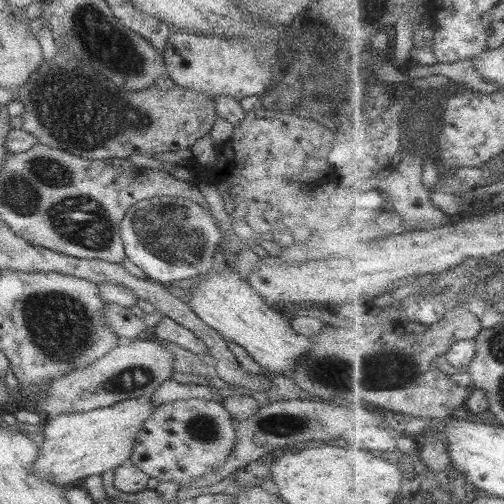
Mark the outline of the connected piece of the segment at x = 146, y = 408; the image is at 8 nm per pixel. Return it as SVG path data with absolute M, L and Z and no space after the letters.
M149 396L130 398L113 406L88 412L74 412L50 418L38 434L40 442L38 459L32 472L38 477L60 486L69 486L74 480L101 475L128 462L133 453L136 435L152 416L157 404Z

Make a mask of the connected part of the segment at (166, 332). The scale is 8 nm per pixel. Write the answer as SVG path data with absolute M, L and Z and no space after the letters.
M169 316L164 317L157 323L156 336L160 342L173 342L186 350L198 354L208 355L210 349L191 330L182 326Z

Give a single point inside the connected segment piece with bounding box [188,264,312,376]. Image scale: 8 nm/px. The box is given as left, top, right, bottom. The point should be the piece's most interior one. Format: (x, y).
(226, 302)

